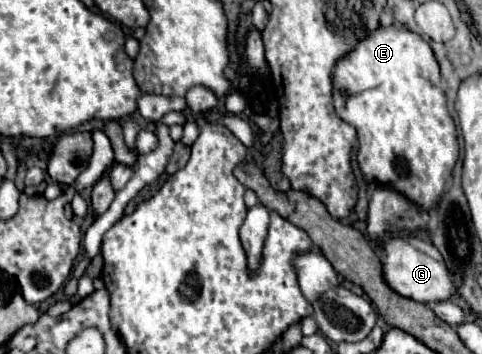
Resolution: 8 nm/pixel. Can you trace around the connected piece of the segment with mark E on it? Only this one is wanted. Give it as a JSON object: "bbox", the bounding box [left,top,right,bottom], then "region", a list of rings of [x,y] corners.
{"bbox":[333,23,459,209],"region":[[[395,23],[369,31],[333,67],[335,111],[357,129],[357,161],[365,179],[389,185],[425,209],[443,193],[459,155],[455,123],[439,85],[441,73],[431,45]]]}

